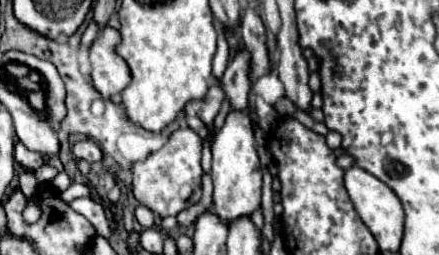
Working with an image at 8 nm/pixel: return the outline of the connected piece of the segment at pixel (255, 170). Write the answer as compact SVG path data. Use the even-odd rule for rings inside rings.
M249 110L241 114L229 112L225 126L219 130L213 142L213 214L223 222L231 224L237 218L251 216L261 208L261 166L259 156L255 152L255 136L249 118Z

